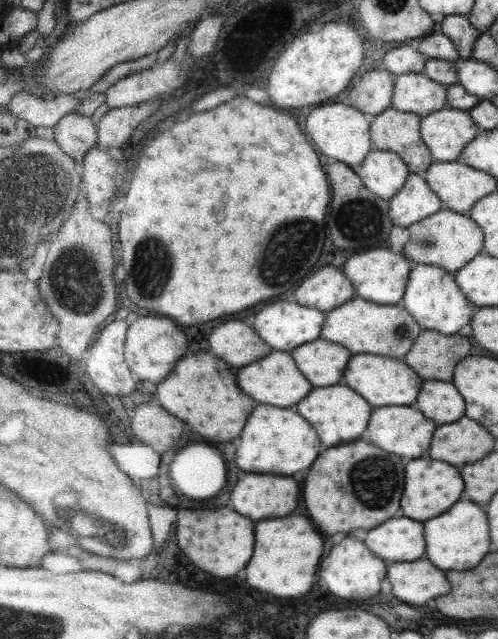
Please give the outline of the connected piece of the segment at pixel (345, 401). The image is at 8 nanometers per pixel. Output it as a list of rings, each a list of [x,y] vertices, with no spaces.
[[[333,384],[329,387],[315,387],[309,395],[297,403],[297,413],[317,431],[321,445],[335,447],[364,435],[367,419],[371,415],[371,405],[345,384]]]

